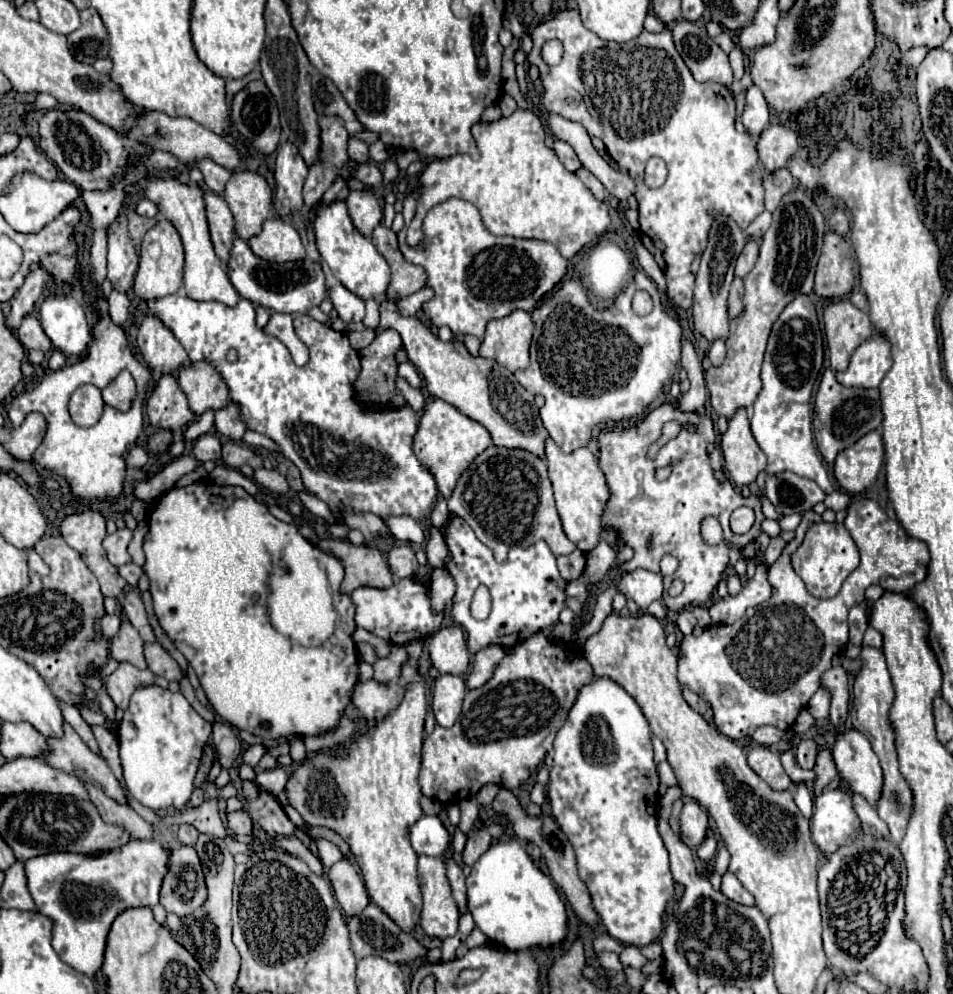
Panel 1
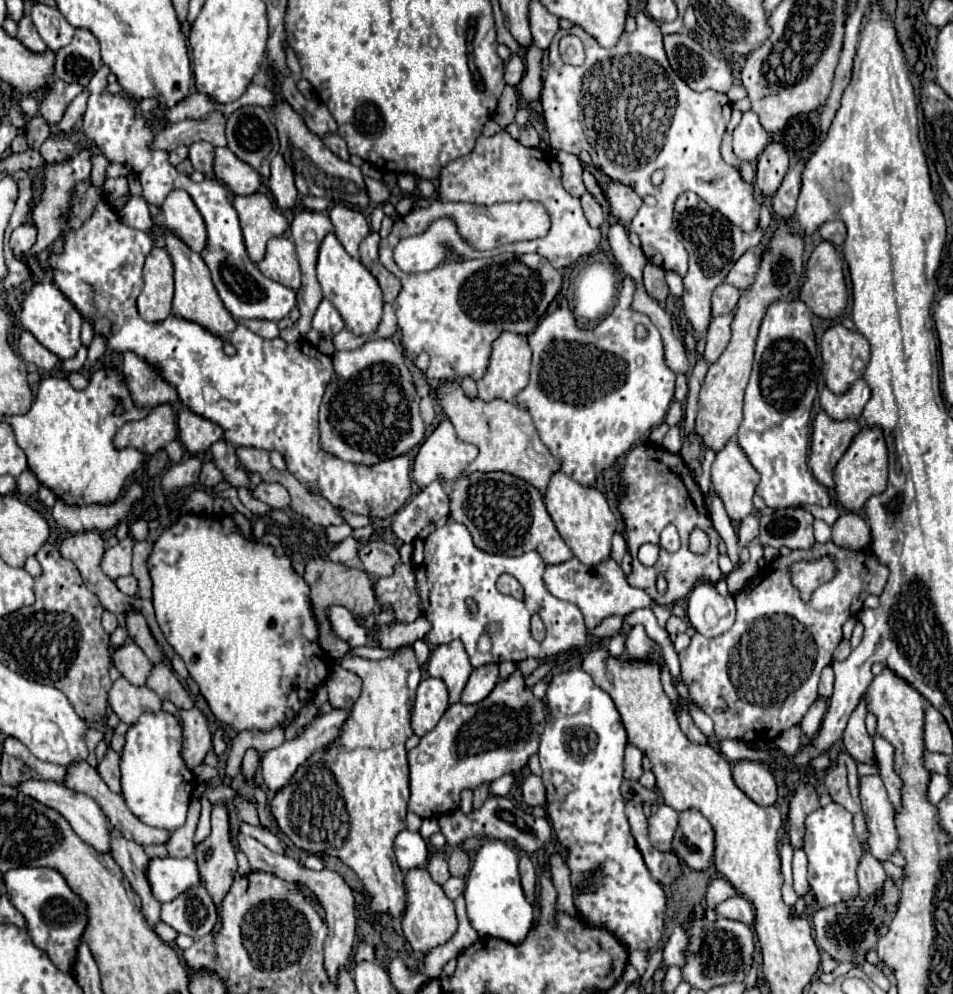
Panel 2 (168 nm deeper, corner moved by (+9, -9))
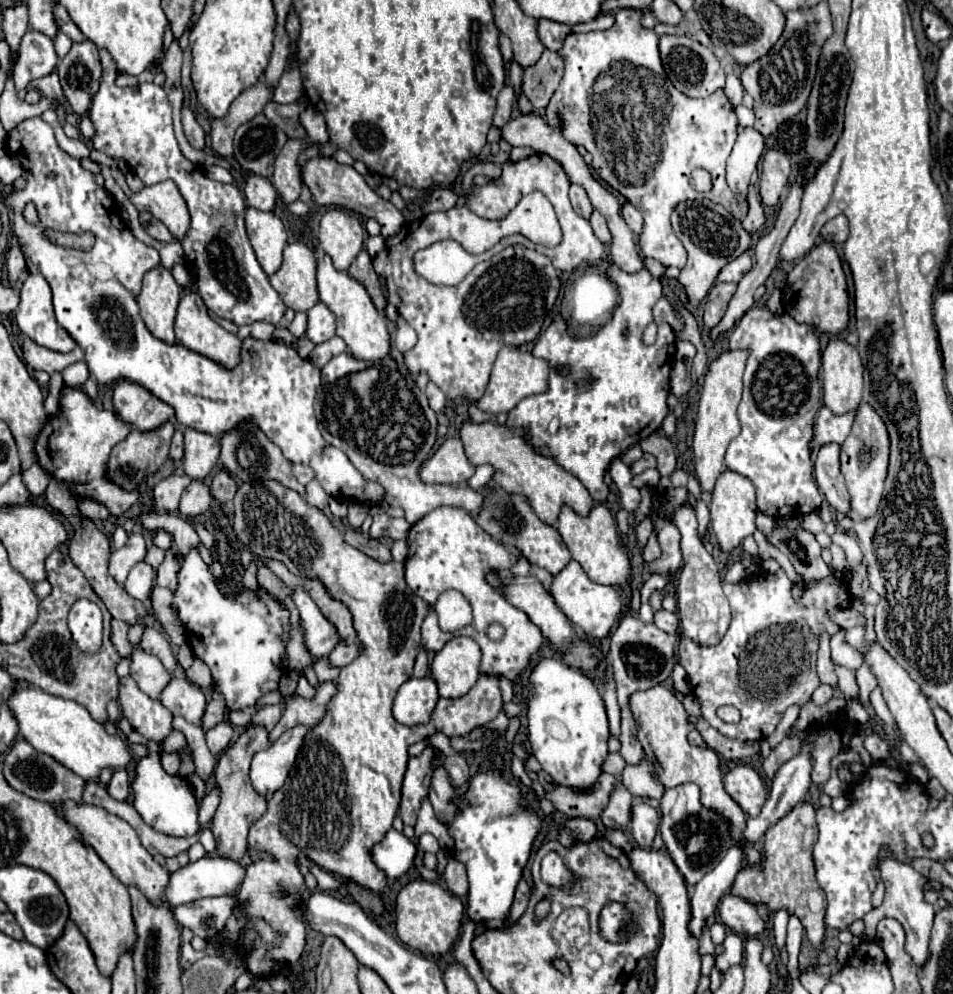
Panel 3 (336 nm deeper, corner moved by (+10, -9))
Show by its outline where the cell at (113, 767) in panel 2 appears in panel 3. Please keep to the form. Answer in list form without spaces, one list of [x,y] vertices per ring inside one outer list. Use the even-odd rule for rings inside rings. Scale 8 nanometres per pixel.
[[[116,771],[112,775],[112,781],[108,785],[108,793],[118,801],[126,801],[128,799],[128,795],[130,795],[130,779],[128,779],[126,771]]]

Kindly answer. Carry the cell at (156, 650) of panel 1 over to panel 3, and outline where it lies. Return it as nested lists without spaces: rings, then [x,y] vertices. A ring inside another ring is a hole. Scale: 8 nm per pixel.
[[[172,679],[170,685],[160,695],[162,705],[172,711],[172,715],[184,717],[192,725],[202,725],[206,711],[206,695],[202,689],[188,679]]]

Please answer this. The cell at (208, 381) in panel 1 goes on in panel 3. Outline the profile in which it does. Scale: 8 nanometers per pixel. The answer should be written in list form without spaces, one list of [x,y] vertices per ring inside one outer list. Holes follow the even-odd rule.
[[[186,429],[184,439],[186,439],[184,459],[182,459],[184,473],[190,479],[204,481],[218,463],[220,441],[218,441],[218,437],[212,437],[212,435],[194,431],[194,429]]]

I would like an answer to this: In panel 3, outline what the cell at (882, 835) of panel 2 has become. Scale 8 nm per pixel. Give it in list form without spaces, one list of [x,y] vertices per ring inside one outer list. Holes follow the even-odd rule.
[[[882,851],[880,875],[882,875],[882,881],[884,881],[884,887],[886,887],[884,903],[876,911],[870,911],[868,915],[864,915],[864,936],[867,939],[875,938],[876,928],[880,919],[884,919],[884,917],[896,919],[906,931],[906,951],[910,953],[910,957],[914,959],[914,963],[918,967],[924,967],[926,959],[930,957],[928,943],[930,943],[930,931],[932,931],[934,915],[936,915],[934,905],[924,901],[924,885],[926,885],[928,879],[924,875],[920,875],[916,869],[912,869],[910,865],[904,865],[904,863],[892,859],[888,851]]]

